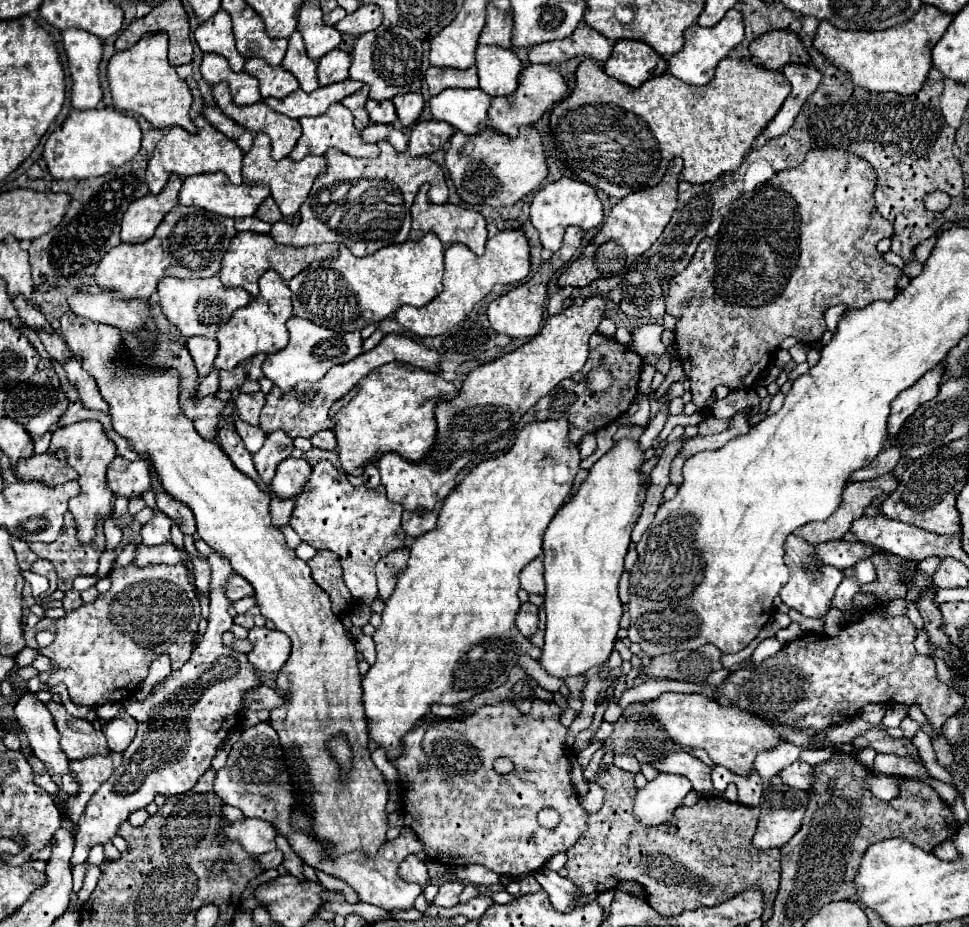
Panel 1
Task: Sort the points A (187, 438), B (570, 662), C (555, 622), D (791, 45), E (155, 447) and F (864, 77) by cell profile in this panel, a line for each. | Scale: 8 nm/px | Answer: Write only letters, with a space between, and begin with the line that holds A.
A E
B C
D
F

